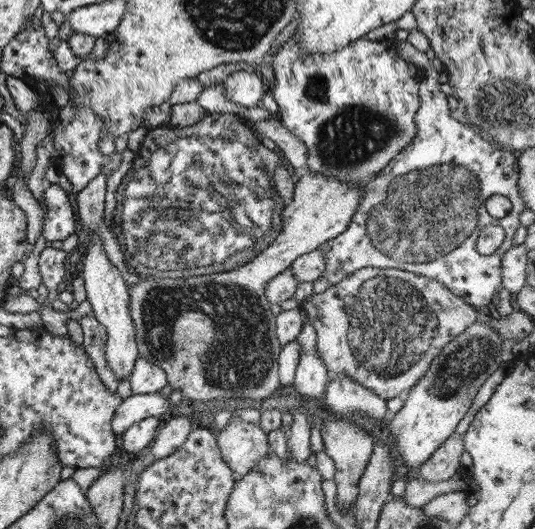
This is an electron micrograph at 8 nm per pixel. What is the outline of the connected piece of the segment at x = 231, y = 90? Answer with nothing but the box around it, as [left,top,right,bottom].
[224,70,268,107]

